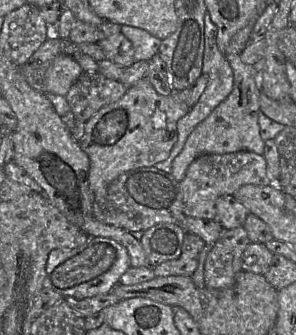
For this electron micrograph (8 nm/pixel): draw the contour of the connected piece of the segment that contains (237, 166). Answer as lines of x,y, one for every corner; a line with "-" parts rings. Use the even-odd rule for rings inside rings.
248,151
201,155
189,165
184,179
179,183
182,193
183,212
186,217
216,220
216,202
220,197
233,196
244,185
271,186
272,184
274,182
267,175
266,160
262,155

